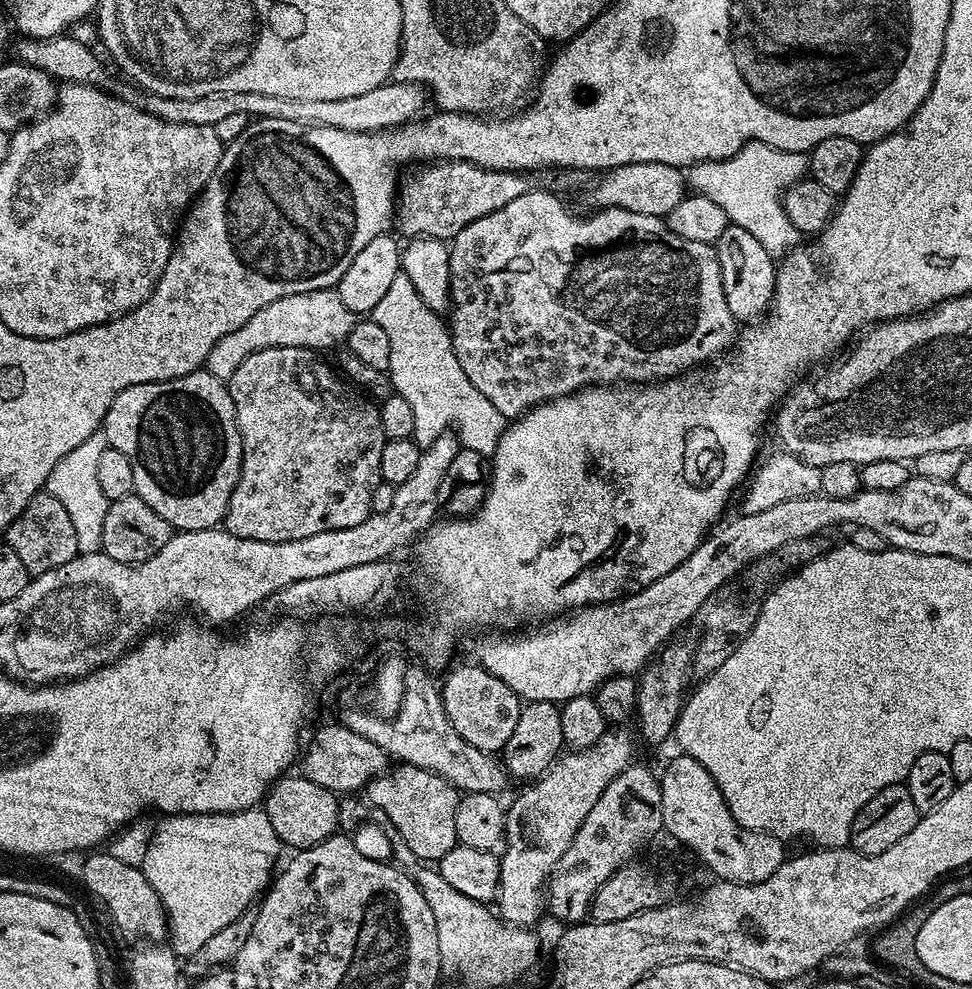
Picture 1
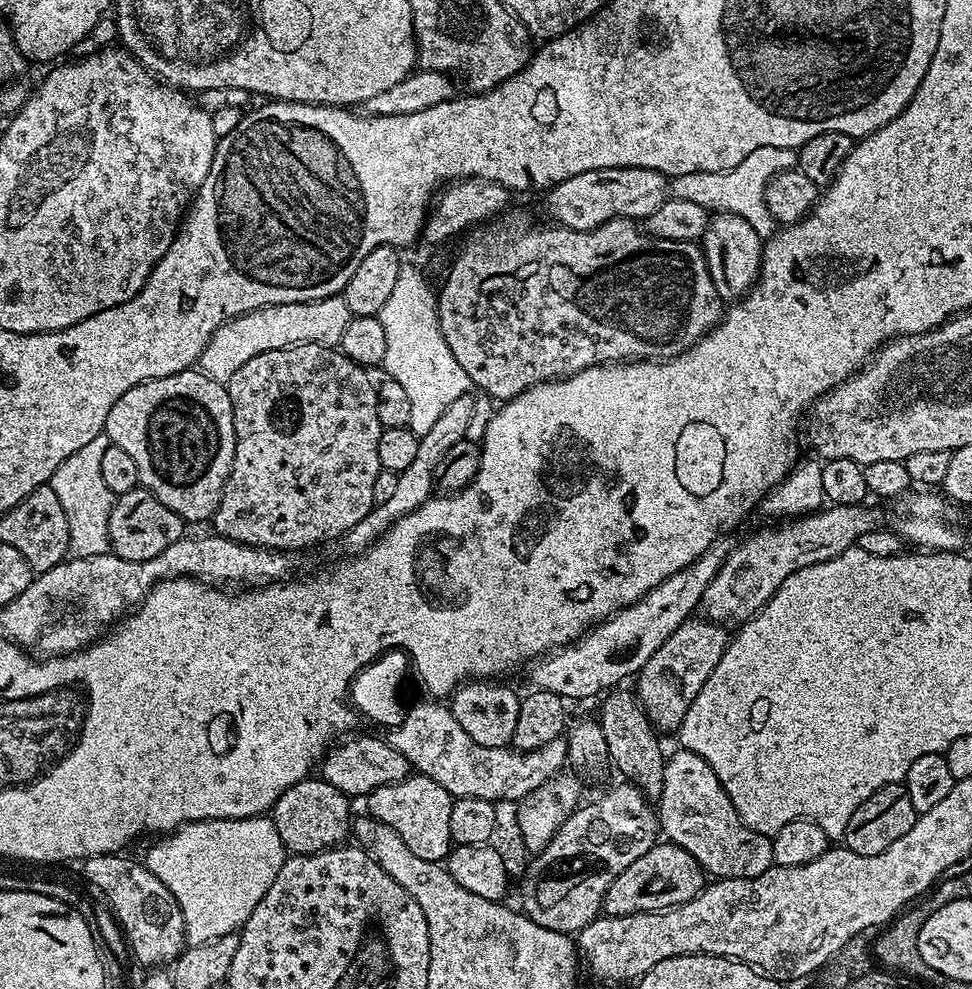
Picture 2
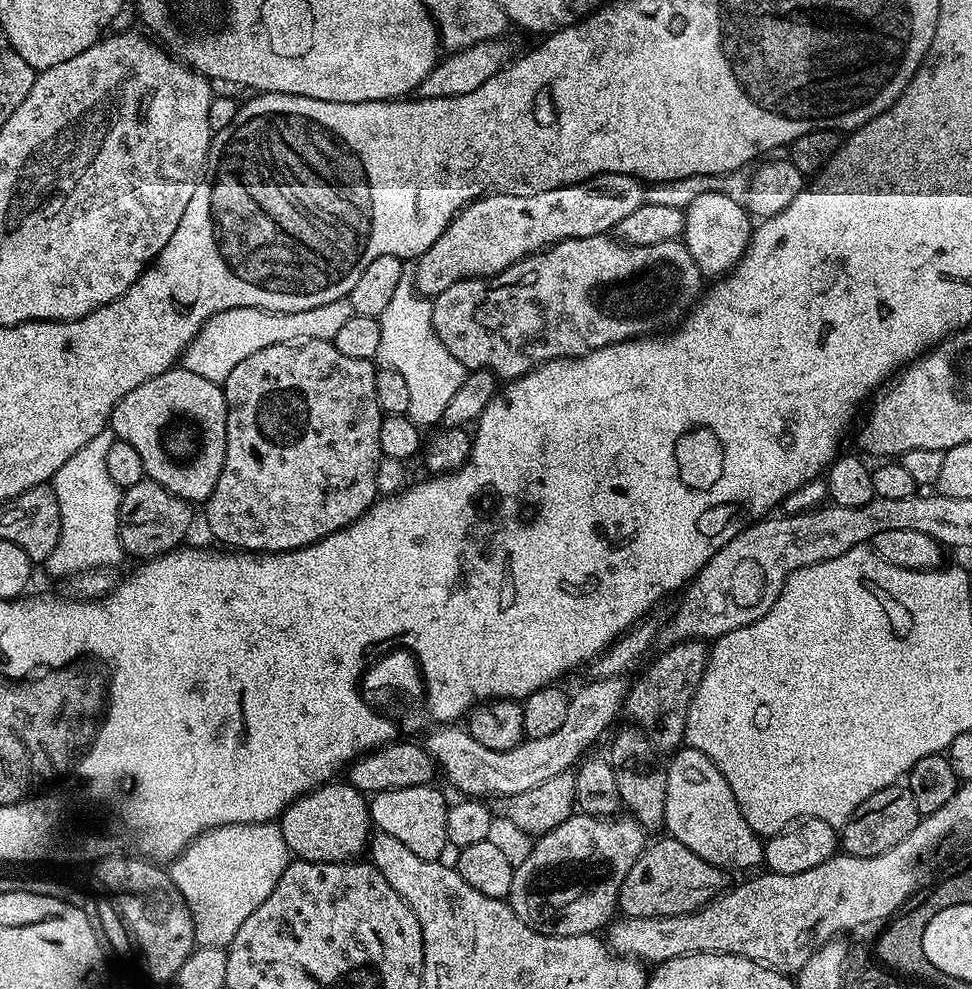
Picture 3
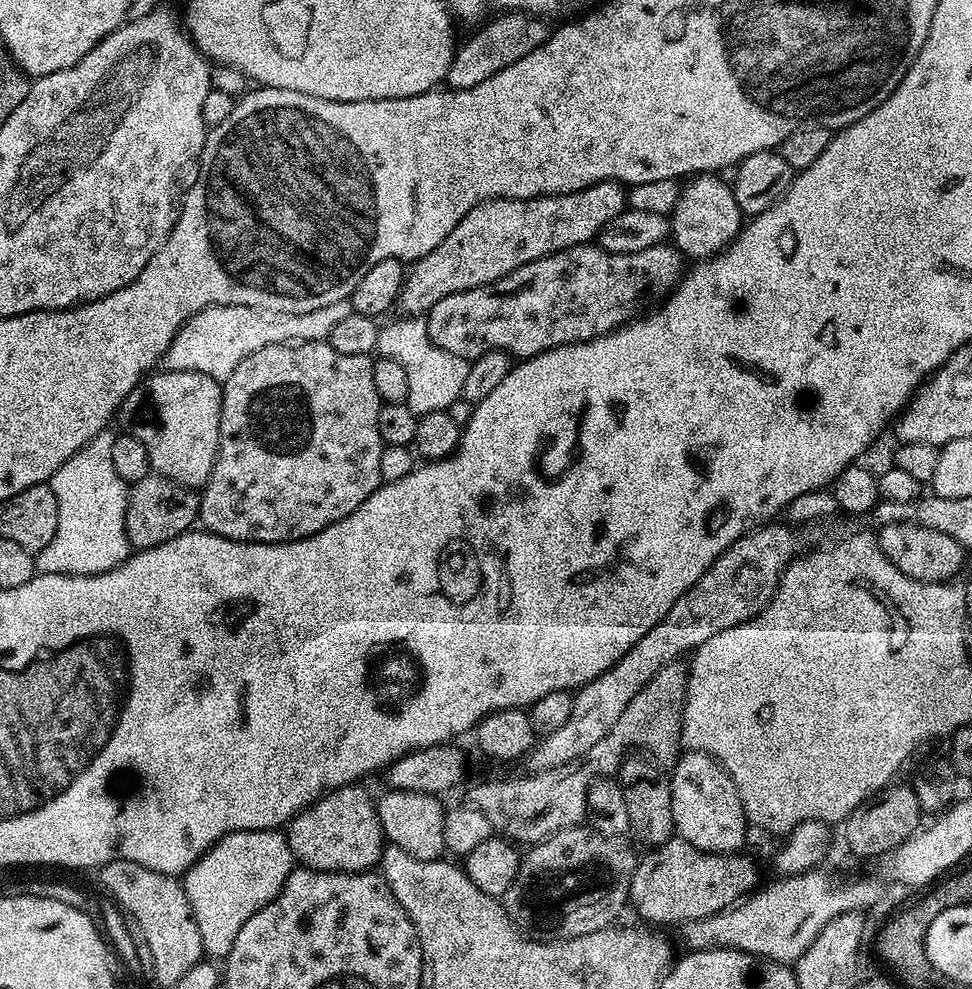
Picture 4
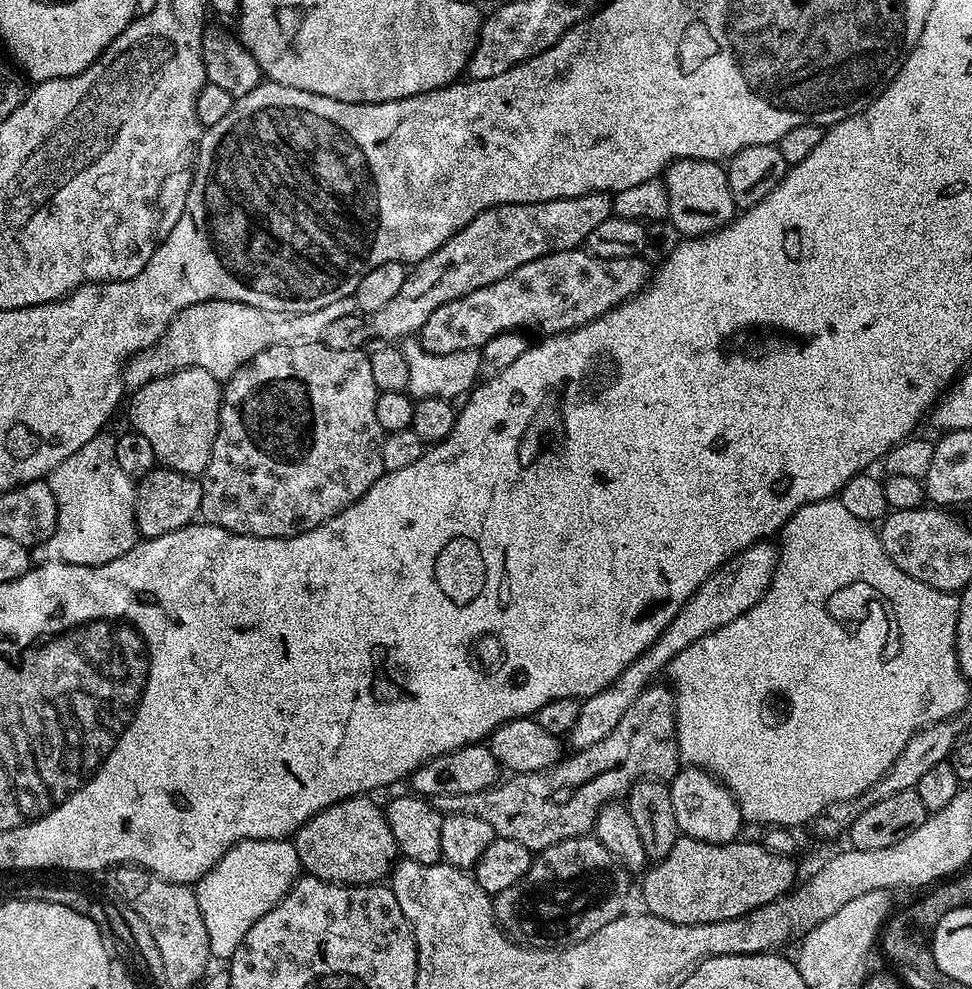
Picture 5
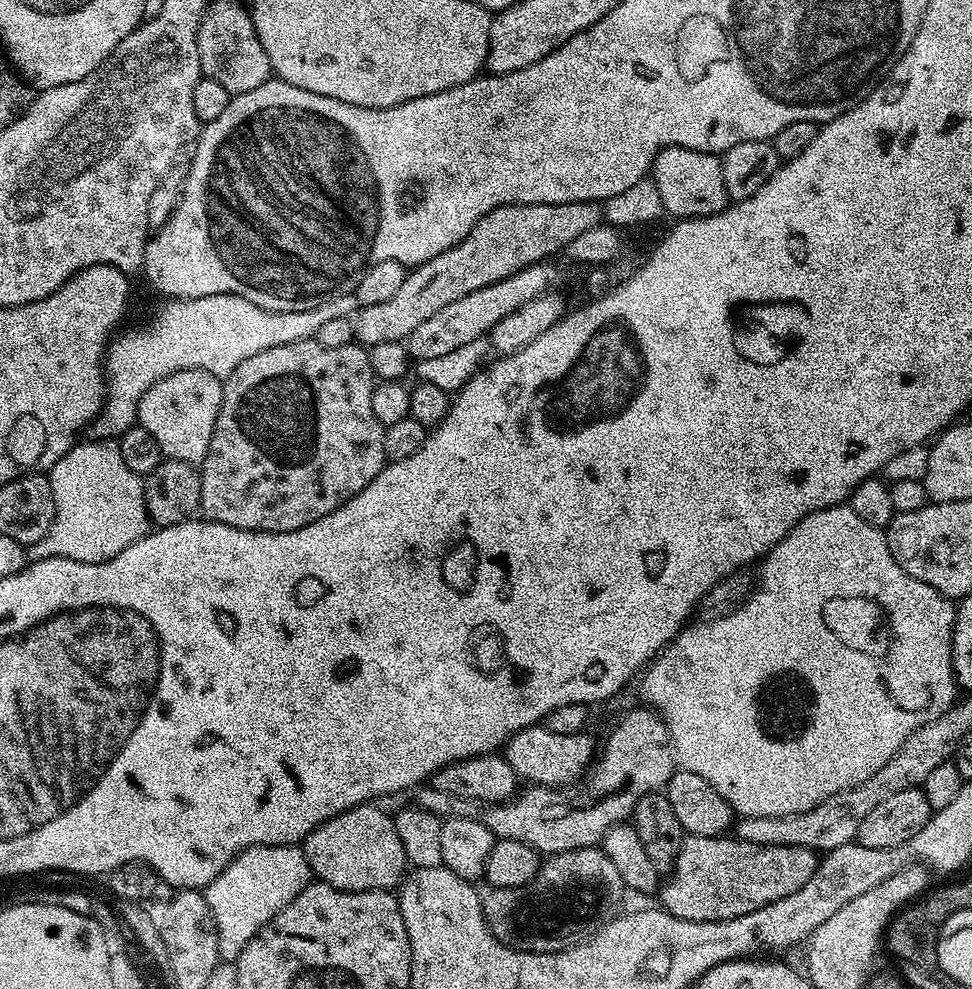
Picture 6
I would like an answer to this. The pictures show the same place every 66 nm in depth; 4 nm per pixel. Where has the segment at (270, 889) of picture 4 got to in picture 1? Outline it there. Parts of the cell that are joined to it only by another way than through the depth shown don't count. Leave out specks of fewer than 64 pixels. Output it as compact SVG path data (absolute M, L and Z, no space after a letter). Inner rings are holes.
M259 807L241 812L165 815L161 820L164 821L151 833L142 867L168 912L170 947L177 957L187 958L202 950L206 938L218 934L222 926L249 911L252 899L254 902L273 879L282 845L278 834L274 834L274 826L270 826L270 818Z

